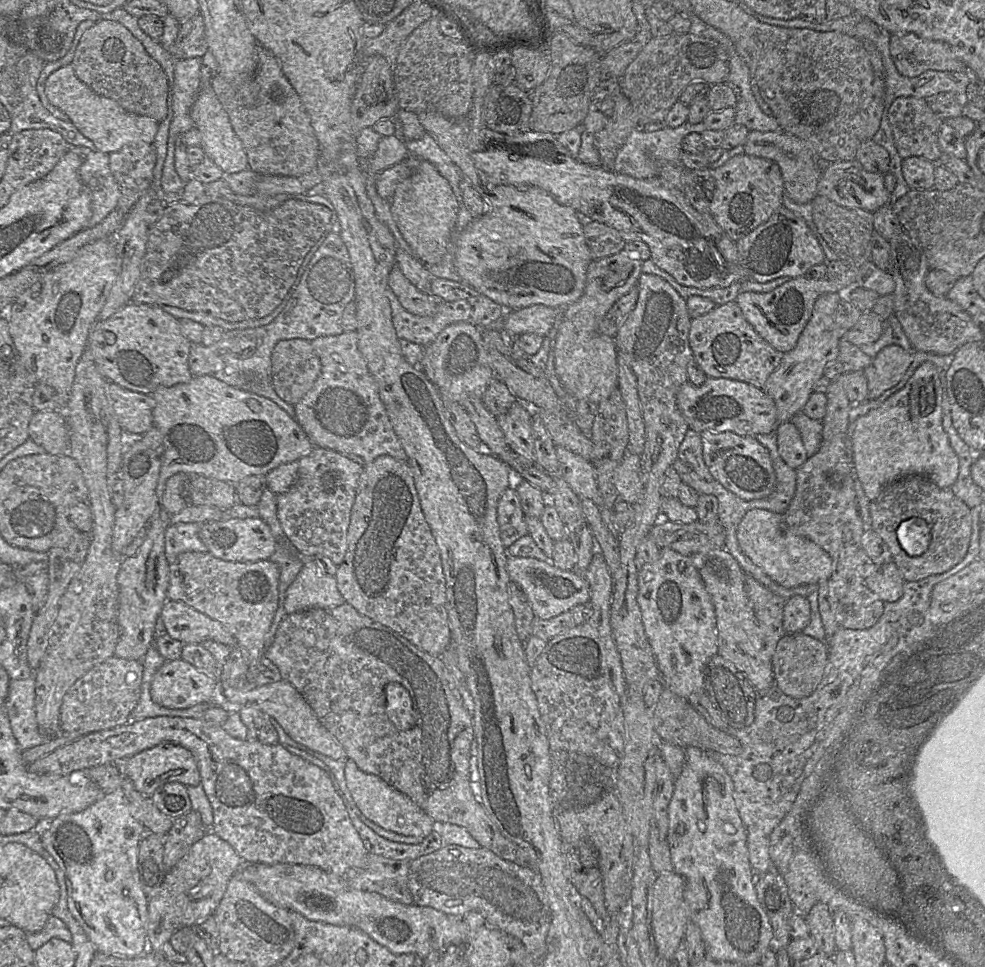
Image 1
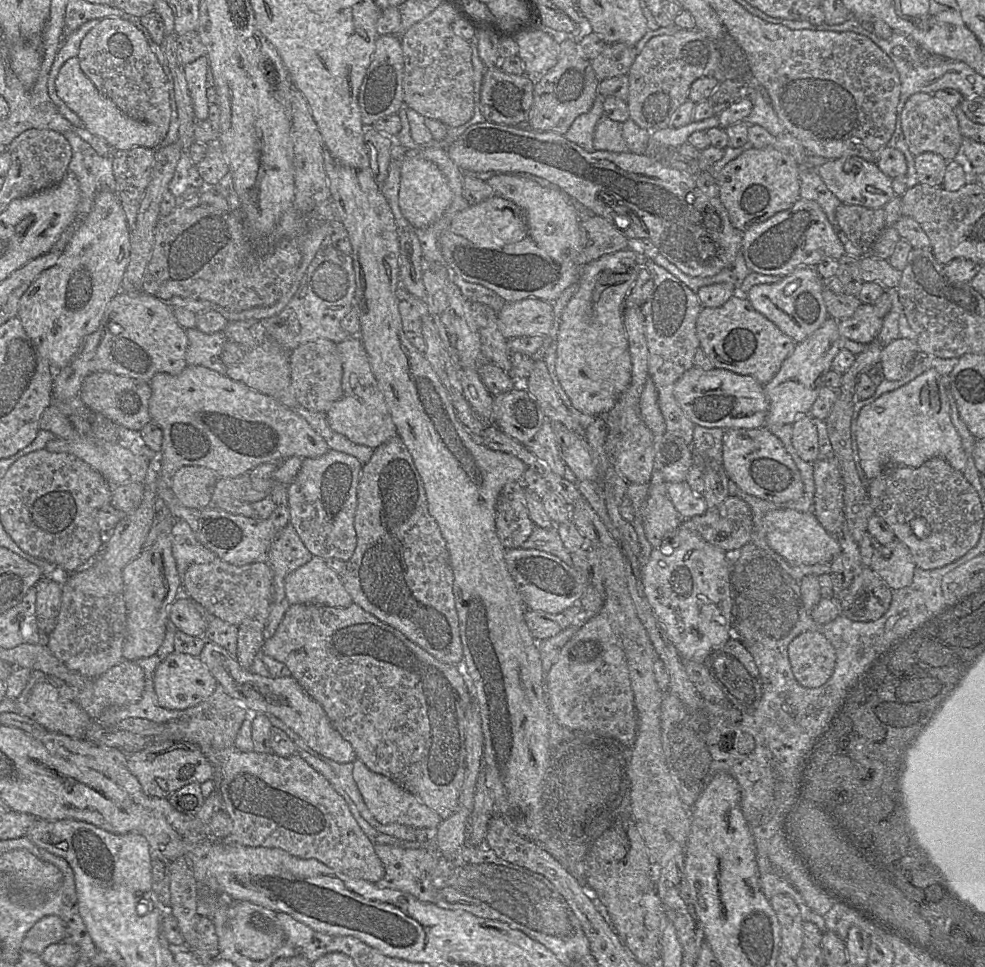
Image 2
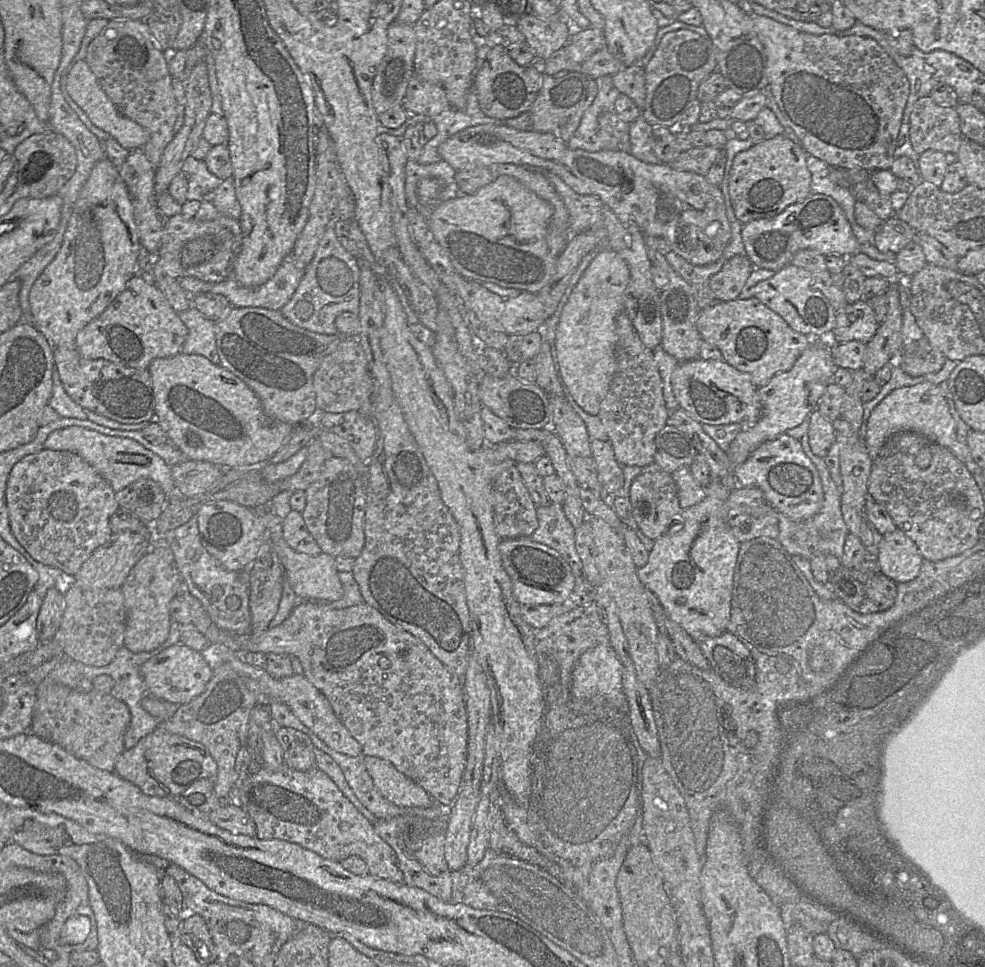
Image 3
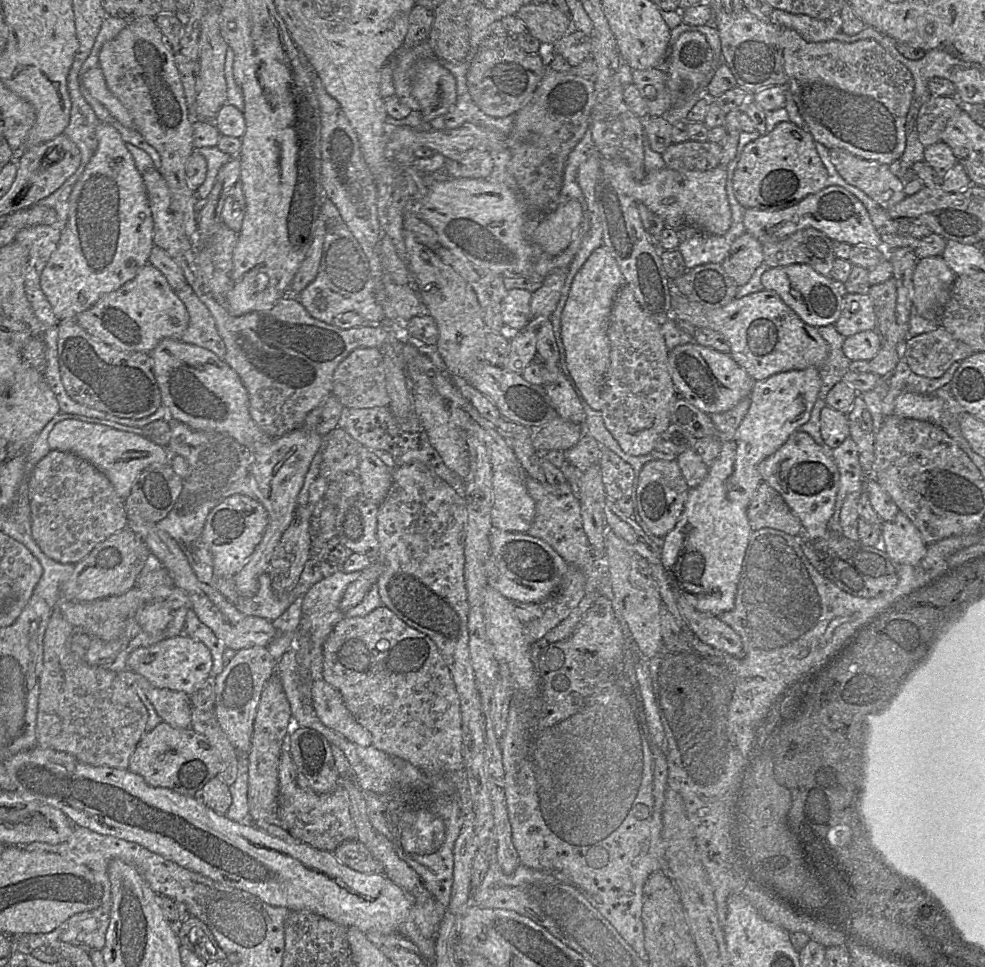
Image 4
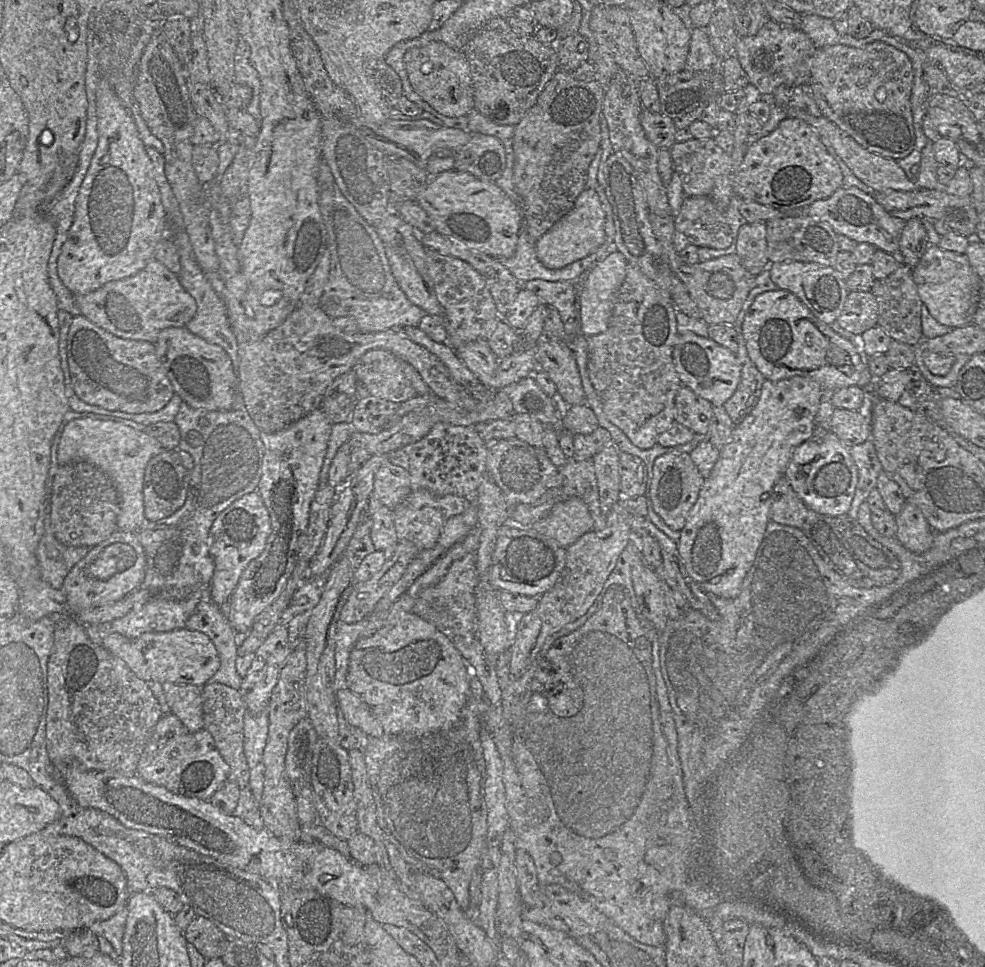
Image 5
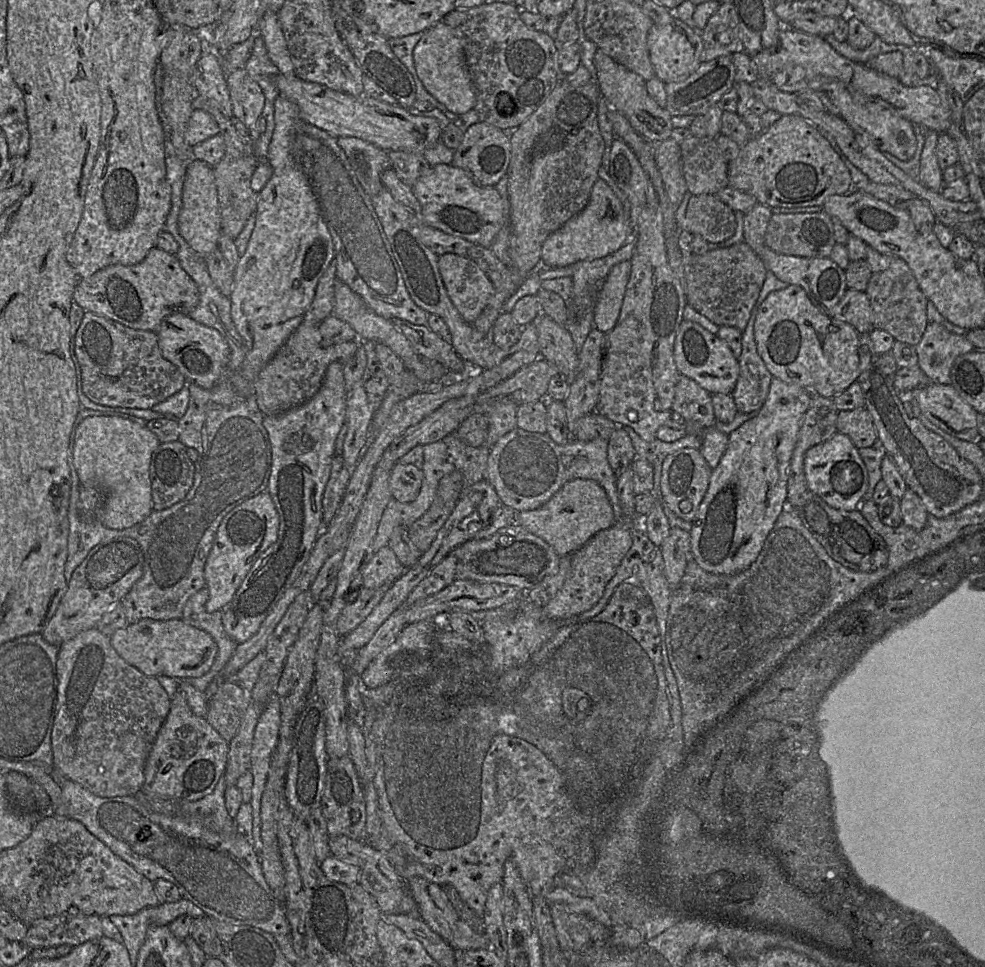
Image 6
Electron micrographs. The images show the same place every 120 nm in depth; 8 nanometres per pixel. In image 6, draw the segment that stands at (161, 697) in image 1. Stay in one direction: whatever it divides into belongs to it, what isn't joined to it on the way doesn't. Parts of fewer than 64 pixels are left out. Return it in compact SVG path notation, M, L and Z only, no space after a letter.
M141 619L116 630L110 639L122 659L151 677L164 675L176 680L197 678L209 671L217 655L217 645L213 638L182 619Z

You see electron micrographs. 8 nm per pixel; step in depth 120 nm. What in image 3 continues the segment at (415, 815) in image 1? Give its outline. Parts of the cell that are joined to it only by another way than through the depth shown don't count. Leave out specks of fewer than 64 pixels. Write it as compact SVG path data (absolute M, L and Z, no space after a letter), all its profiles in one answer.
M365 756L364 763L377 789L393 804L423 808L433 804L433 799L421 786L397 770L387 760Z

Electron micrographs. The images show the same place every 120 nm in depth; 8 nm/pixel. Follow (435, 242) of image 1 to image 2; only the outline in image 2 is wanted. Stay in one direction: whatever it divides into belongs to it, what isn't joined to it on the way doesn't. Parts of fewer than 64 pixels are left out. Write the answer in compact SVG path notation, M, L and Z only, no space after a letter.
M407 149L401 160L398 202L402 215L409 224L415 230L430 226L442 216L452 199L453 193L438 167L423 159L418 149Z

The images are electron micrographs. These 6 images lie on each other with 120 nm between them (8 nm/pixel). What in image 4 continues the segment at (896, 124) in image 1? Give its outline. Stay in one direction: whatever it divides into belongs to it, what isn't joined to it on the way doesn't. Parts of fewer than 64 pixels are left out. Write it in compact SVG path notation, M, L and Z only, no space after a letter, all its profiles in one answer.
M930 96L921 106L916 126L924 147L942 141L947 122L958 112L961 104L955 97Z

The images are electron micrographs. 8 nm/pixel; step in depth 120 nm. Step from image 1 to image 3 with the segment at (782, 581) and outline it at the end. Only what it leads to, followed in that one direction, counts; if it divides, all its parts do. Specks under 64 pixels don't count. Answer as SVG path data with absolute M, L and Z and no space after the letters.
M815 454L809 455L808 457L814 463L819 472L824 491L823 505L817 514L804 521L793 521L789 518L780 518L779 535L777 539L783 546L790 544L791 541L795 541L799 545L807 545L807 547L817 550L813 553L813 556L825 554L840 558L843 554L845 540L848 535L848 529L841 511L842 491L831 479L825 459Z

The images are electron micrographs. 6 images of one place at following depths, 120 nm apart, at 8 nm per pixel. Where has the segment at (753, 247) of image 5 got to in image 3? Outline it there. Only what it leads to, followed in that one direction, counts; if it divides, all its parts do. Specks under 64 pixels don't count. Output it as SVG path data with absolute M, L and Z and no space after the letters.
M746 255L734 256L726 261L721 270L708 281L717 301L727 302L738 298L753 269Z

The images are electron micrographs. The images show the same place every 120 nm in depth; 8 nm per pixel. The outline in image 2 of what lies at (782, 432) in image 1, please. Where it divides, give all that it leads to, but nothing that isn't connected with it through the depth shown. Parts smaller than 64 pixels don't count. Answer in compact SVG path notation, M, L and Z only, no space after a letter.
M805 414L792 424L792 444L798 456L806 462L814 463L819 458L818 431L813 417Z

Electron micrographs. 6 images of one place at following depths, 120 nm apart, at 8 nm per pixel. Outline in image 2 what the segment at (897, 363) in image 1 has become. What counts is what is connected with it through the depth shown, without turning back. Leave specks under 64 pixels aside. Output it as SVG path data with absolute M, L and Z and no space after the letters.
M897 338L883 347L881 364L886 380L900 380L908 374L921 350L916 341Z

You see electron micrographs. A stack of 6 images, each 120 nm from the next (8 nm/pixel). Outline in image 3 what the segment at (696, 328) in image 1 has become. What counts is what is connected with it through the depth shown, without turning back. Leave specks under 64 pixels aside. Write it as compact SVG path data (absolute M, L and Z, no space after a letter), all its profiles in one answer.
M738 297L702 308L696 319L696 326L702 340L716 346L721 351L722 360L746 374L758 388L766 385L775 375L790 370L801 353L816 339L793 330L780 315L755 297Z

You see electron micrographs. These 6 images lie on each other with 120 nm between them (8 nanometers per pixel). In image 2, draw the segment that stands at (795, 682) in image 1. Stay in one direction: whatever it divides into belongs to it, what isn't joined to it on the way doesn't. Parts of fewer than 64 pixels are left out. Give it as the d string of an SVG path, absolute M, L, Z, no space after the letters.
M807 631L788 646L788 657L796 681L805 688L817 688L832 675L836 655L830 641L821 633Z

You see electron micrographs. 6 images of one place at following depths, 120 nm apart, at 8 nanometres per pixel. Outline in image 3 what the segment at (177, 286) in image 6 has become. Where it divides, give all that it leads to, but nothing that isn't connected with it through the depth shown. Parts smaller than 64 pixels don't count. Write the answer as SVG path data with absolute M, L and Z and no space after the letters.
M147 269L145 273L138 273L134 277L132 277L127 282L123 291L117 295L117 297L111 302L111 304L99 316L97 316L95 319L93 319L91 322L89 322L79 331L75 341L75 348L82 357L87 359L92 359L92 360L103 359L124 367L135 368L135 369L148 369L149 365L154 359L171 357L180 353L182 345L185 342L187 336L188 336L188 328L181 321L179 313L177 313L171 307L168 300L162 293L162 291L158 288L158 286L154 282L152 282L148 278L148 269Z

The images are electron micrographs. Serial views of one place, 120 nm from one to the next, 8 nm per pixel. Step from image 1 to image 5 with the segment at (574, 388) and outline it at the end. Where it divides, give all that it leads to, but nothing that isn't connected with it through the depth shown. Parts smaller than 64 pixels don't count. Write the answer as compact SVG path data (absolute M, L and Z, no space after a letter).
M611 252L603 261L599 262L588 274L579 289L579 315L582 335L574 338L572 349L574 351L580 373L588 373L588 337L605 332L609 326L617 293L625 279L628 266L625 256L618 252Z

